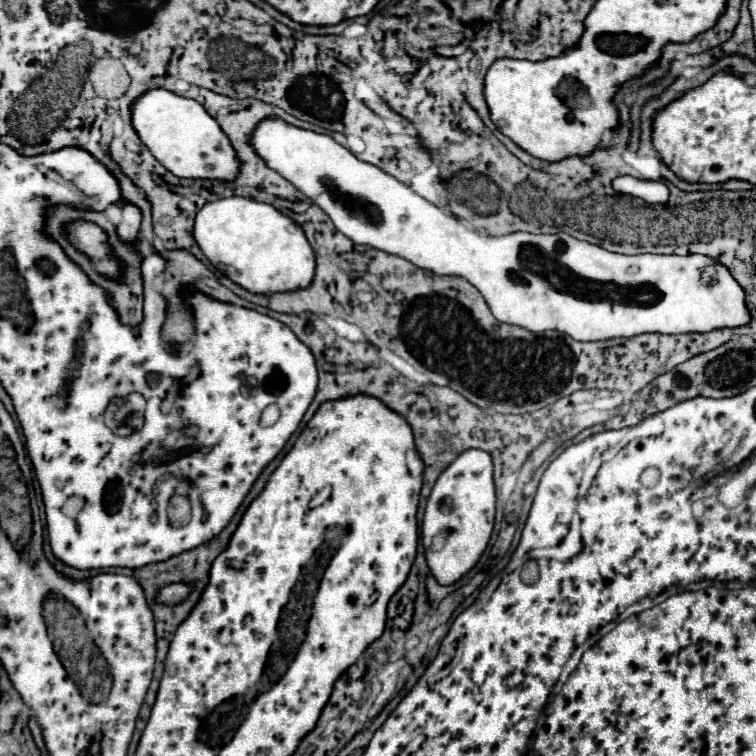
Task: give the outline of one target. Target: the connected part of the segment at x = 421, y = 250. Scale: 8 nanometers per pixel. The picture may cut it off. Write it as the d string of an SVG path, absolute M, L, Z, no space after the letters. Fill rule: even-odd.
M262 120L258 124L258 128L254 130L252 134L252 144L256 148L256 154L260 158L266 160L266 164L276 170L278 174L282 174L288 182L292 182L300 192L304 192L314 204L318 204L328 216L330 220L334 222L334 226L346 234L352 242L356 244L366 244L366 246L372 246L376 250L382 250L382 252L388 252L388 254L396 254L400 258L406 258L410 260L412 264L416 264L418 268L426 268L434 274L440 274L440 276L462 276L466 278L470 284L474 284L480 294L484 296L490 312L494 314L496 320L500 322L506 322L506 324L516 324L516 326L522 326L530 332L544 332L544 330L558 330L558 332L566 332L568 336L572 336L574 340L582 340L582 342L590 342L590 340L608 340L608 338L630 338L630 336L638 336L638 334L648 334L648 332L654 332L654 334L682 334L682 332L710 332L710 330L716 330L716 328L736 328L736 326L744 326L750 322L750 312L746 308L746 300L744 300L744 290L742 286L732 278L732 274L728 272L726 266L720 266L716 264L712 258L708 256L700 256L700 254L688 254L688 256L664 256L664 254L638 254L638 256L624 256L624 254L614 254L614 252L608 252L600 246L594 246L590 242L582 242L582 240L576 240L568 234L528 234L528 232L512 232L512 234L506 234L506 236L486 236L482 232L476 232L476 230L470 230L462 224L458 224L452 216L444 214L442 210L438 210L434 204L430 204L428 200L424 200L420 194L416 194L410 186L398 182L394 176L382 172L380 168L372 166L372 164L366 164L362 160L358 160L350 150L346 150L344 146L336 144L330 136L326 134L316 134L312 130L302 130L302 128L296 128L296 126L290 126L286 124L284 120ZM704 266L714 266L716 268L716 282L712 286L704 284L702 278L700 278L700 268Z

